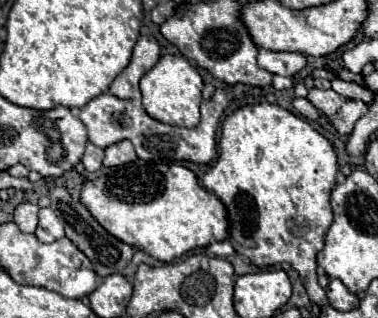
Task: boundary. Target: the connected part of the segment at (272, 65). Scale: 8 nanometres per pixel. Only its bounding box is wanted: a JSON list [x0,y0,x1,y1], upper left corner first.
[258,50,306,76]

